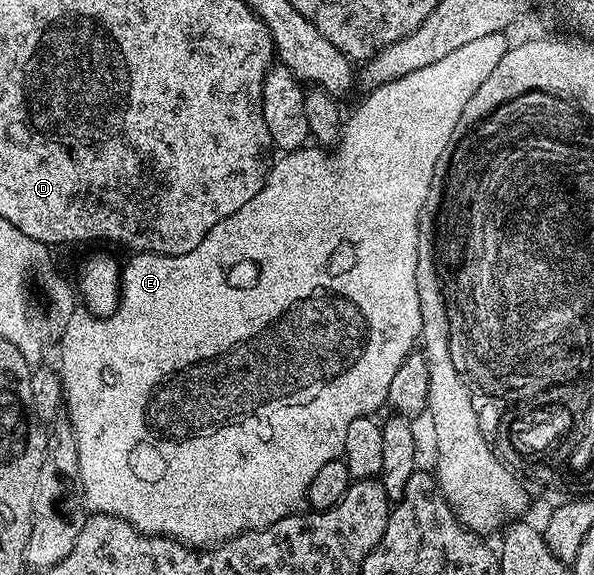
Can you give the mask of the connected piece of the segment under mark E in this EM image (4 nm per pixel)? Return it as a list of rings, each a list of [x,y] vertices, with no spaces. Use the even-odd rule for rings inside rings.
[[[493,38],[475,40],[472,44],[463,44],[463,48],[455,48],[455,52],[443,56],[443,60],[435,60],[435,64],[427,64],[427,68],[419,68],[419,72],[411,72],[407,76],[399,76],[399,80],[391,80],[382,86],[372,87],[369,94],[357,106],[357,111],[353,115],[344,119],[341,136],[337,139],[332,149],[322,148],[317,144],[306,144],[300,150],[285,152],[280,155],[281,159],[274,161],[269,168],[269,174],[265,177],[265,183],[239,212],[231,212],[227,220],[219,220],[191,252],[183,256],[167,256],[161,254],[133,254],[130,262],[123,266],[121,273],[121,295],[118,308],[109,318],[95,318],[84,308],[78,308],[67,320],[65,331],[61,333],[59,347],[61,346],[61,366],[59,373],[61,376],[61,389],[63,391],[63,406],[67,411],[69,423],[73,426],[73,435],[79,454],[79,489],[83,495],[83,502],[90,511],[99,514],[114,514],[116,518],[121,518],[124,522],[129,522],[137,530],[142,530],[144,534],[160,534],[167,538],[173,538],[177,542],[190,548],[212,548],[222,542],[228,542],[235,534],[242,534],[244,530],[263,530],[265,527],[275,524],[275,520],[283,520],[289,514],[298,513],[299,507],[305,502],[307,488],[311,488],[311,480],[315,477],[315,472],[323,468],[331,460],[342,457],[345,448],[345,437],[347,427],[351,420],[376,415],[380,406],[386,405],[385,397],[387,388],[391,388],[391,379],[395,372],[399,372],[399,364],[407,360],[407,356],[414,353],[421,337],[421,317],[419,316],[419,292],[415,292],[415,260],[417,259],[417,249],[419,248],[419,212],[423,208],[423,200],[427,200],[427,192],[431,184],[435,181],[433,174],[437,170],[437,161],[446,157],[451,143],[455,138],[455,124],[459,124],[459,116],[463,116],[463,108],[467,100],[477,89],[487,76],[495,68],[495,61],[487,60],[485,54],[493,50],[495,44]]]

